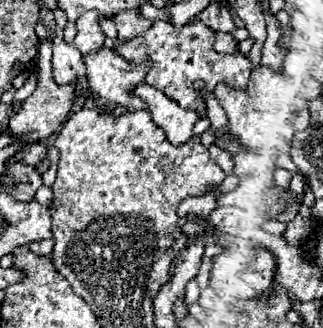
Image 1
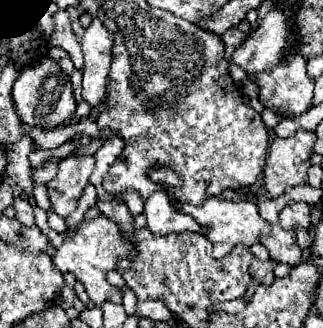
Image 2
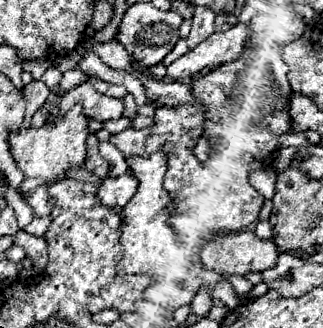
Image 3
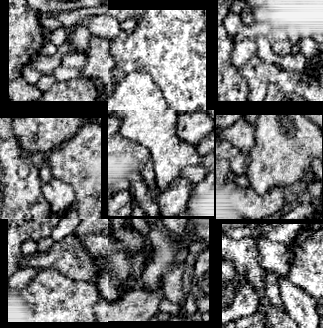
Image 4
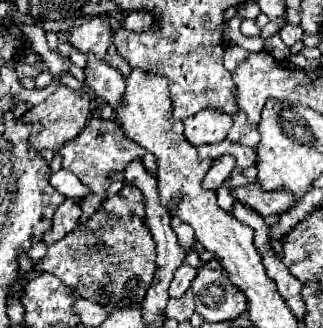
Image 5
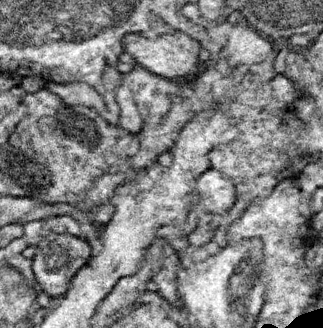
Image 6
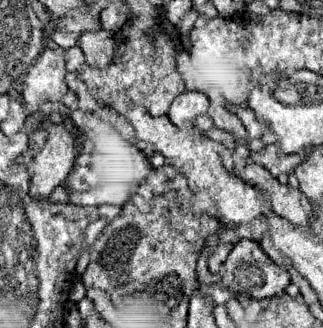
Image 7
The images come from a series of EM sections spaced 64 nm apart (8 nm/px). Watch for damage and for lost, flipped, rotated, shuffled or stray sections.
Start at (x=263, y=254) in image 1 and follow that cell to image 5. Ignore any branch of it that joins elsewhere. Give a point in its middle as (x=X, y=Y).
(x=215, y=299)

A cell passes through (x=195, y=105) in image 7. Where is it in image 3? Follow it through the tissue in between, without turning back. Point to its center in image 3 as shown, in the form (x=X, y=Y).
(x=113, y=193)

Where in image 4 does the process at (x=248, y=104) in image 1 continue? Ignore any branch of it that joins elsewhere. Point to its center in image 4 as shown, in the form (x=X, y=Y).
(x=285, y=141)

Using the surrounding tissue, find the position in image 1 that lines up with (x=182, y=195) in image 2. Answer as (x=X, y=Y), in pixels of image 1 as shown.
(x=156, y=132)

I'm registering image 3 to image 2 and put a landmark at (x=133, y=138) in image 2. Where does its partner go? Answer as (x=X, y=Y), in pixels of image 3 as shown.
(x=163, y=131)

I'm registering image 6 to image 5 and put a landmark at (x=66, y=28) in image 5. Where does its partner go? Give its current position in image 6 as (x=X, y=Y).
(x=253, y=25)

